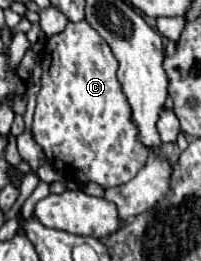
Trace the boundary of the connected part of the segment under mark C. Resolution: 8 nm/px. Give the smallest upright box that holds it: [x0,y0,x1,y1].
[32,20,150,188]

